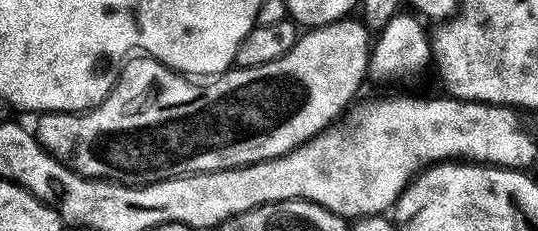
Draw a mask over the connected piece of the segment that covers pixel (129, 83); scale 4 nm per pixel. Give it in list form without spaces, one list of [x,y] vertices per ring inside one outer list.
[[[349,18],[347,20],[339,20],[337,24],[327,24],[324,28],[313,28],[311,30],[305,31],[300,39],[298,46],[294,48],[286,56],[286,58],[278,58],[278,62],[270,62],[270,66],[254,66],[253,68],[242,68],[237,67],[235,70],[226,72],[222,76],[217,76],[215,78],[209,79],[207,82],[197,82],[195,79],[189,78],[187,76],[180,75],[179,72],[175,72],[173,68],[167,68],[165,64],[160,64],[158,61],[153,60],[151,56],[144,54],[139,58],[141,60],[136,60],[137,58],[132,58],[123,65],[122,71],[117,79],[116,88],[110,94],[110,98],[106,98],[106,102],[102,102],[102,106],[97,108],[92,108],[89,112],[58,112],[55,114],[44,114],[39,117],[40,125],[35,125],[34,131],[40,138],[41,144],[48,149],[49,152],[60,157],[64,163],[72,167],[75,172],[81,172],[84,176],[89,176],[91,180],[114,180],[117,182],[155,182],[157,180],[173,180],[179,176],[197,176],[203,172],[225,172],[231,168],[245,168],[251,164],[261,164],[267,160],[276,160],[280,156],[286,156],[289,152],[293,152],[296,148],[301,148],[303,144],[308,144],[310,141],[315,140],[317,136],[329,131],[333,127],[332,124],[348,107],[352,104],[352,99],[360,92],[360,87],[364,84],[364,79],[367,81],[370,76],[370,69],[372,67],[372,51],[374,49],[374,36],[370,31],[368,25],[360,18]]]

